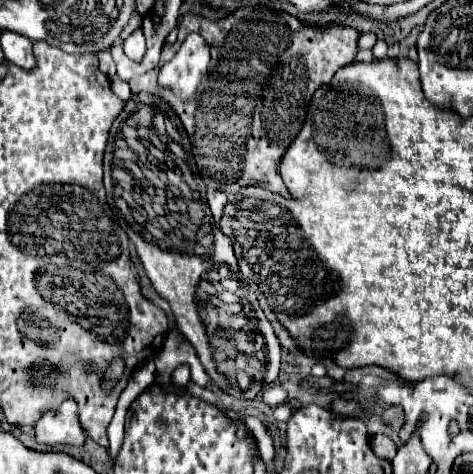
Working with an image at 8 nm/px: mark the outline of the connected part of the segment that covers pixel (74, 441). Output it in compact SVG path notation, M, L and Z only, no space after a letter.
M66 399L58 409L46 411L36 427L34 435L38 443L44 445L56 445L56 443L68 443L68 445L84 445L86 431L82 429L78 421L78 407L74 399Z

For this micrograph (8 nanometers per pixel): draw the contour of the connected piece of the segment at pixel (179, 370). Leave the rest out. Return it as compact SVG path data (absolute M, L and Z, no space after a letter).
M188 365L176 367L174 373L172 373L172 381L176 385L188 385L188 381L190 381L190 369L188 369Z

